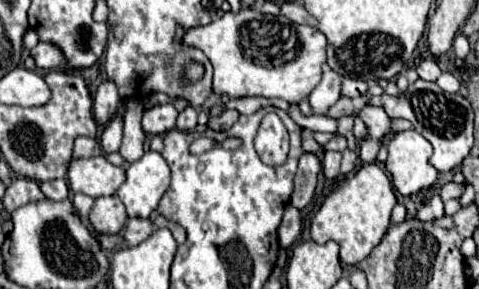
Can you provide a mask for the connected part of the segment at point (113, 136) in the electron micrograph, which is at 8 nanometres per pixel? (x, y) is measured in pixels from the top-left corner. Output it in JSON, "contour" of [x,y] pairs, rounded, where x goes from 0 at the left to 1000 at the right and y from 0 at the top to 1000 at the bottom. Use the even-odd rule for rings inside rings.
{"contour":[[[240,398],[211,460],[211,509],[219,516],[219,529],[236,529],[248,522],[253,502],[253,474],[257,474],[257,398]]]}

